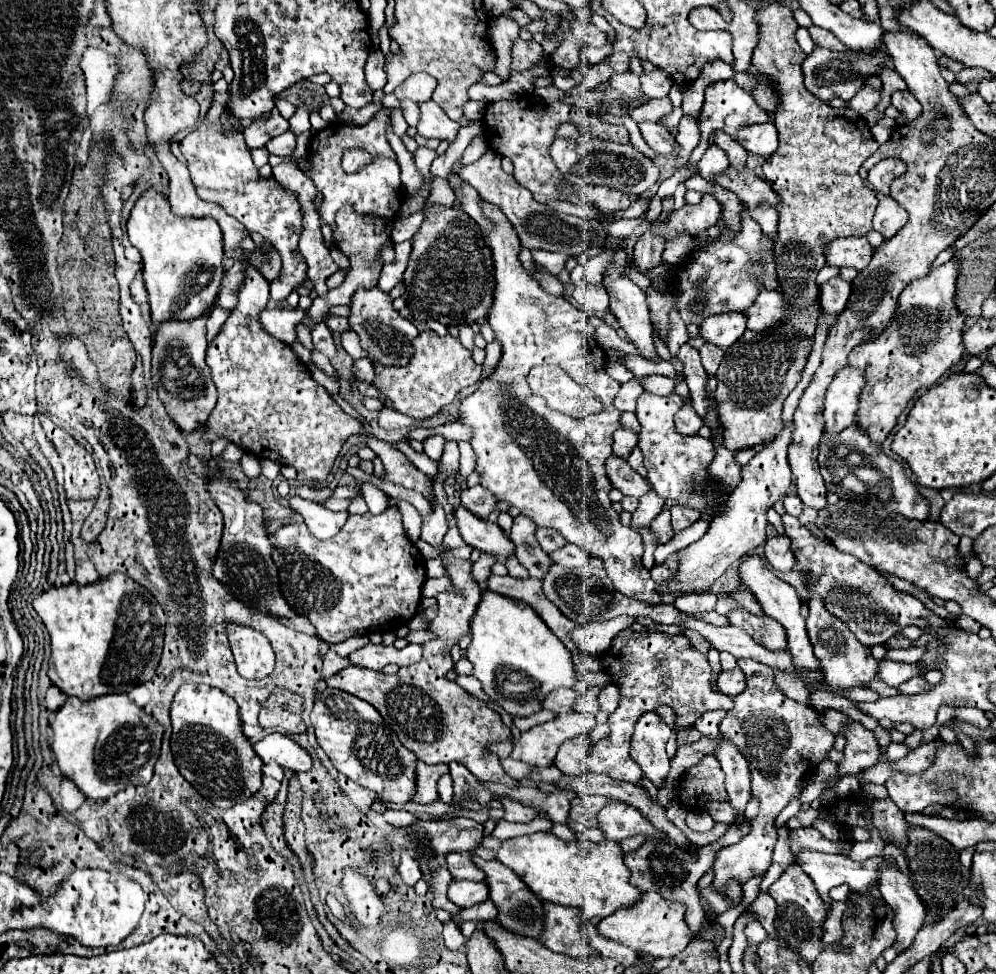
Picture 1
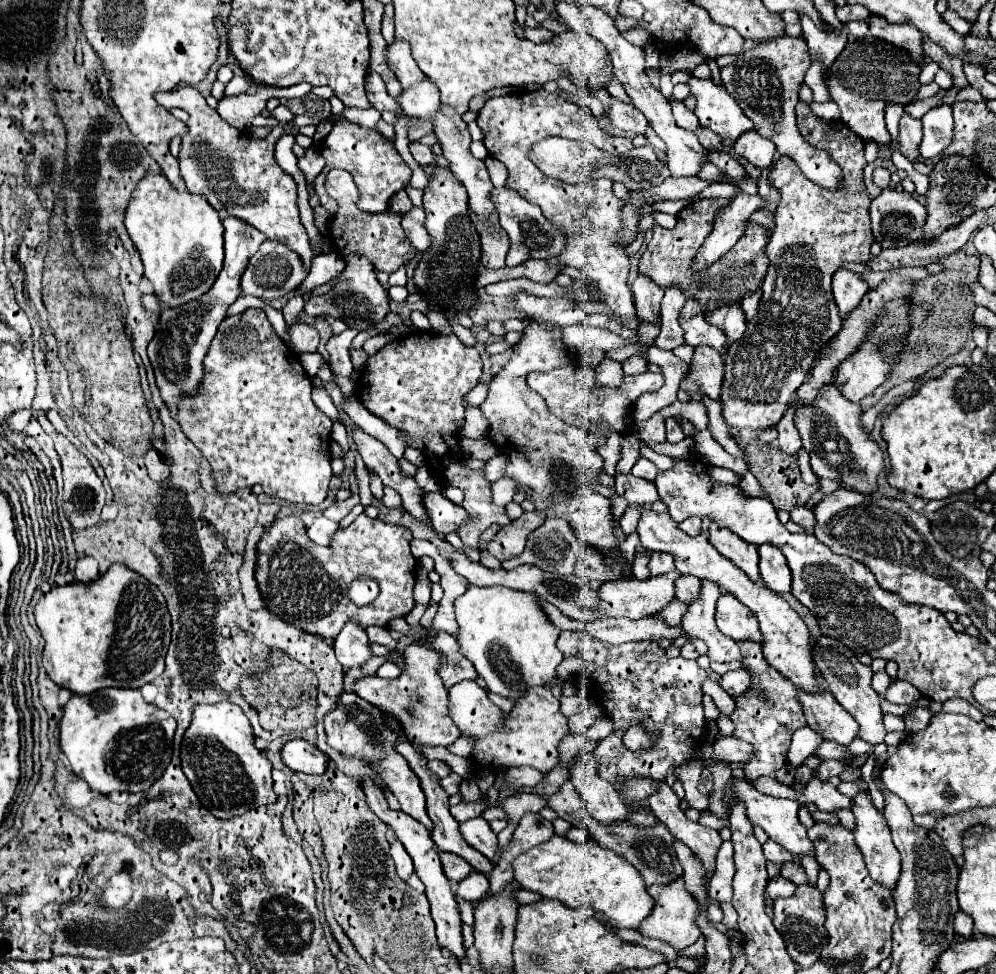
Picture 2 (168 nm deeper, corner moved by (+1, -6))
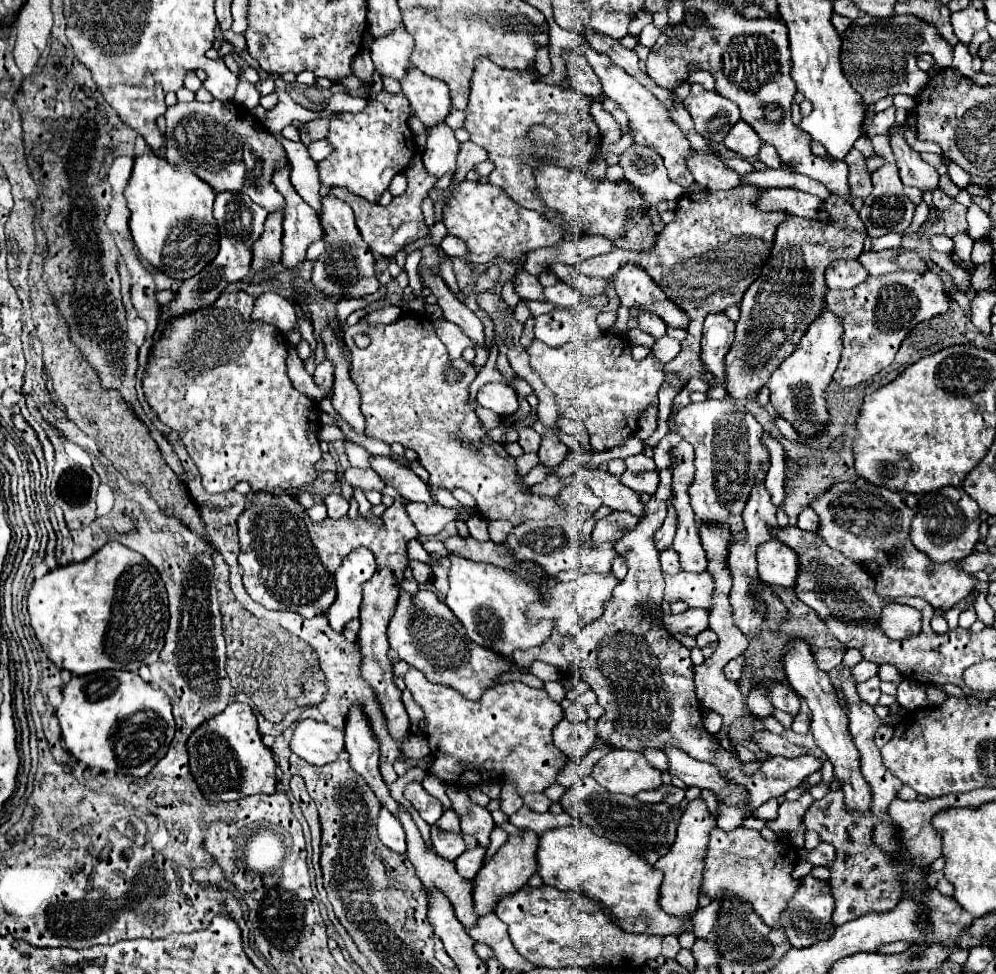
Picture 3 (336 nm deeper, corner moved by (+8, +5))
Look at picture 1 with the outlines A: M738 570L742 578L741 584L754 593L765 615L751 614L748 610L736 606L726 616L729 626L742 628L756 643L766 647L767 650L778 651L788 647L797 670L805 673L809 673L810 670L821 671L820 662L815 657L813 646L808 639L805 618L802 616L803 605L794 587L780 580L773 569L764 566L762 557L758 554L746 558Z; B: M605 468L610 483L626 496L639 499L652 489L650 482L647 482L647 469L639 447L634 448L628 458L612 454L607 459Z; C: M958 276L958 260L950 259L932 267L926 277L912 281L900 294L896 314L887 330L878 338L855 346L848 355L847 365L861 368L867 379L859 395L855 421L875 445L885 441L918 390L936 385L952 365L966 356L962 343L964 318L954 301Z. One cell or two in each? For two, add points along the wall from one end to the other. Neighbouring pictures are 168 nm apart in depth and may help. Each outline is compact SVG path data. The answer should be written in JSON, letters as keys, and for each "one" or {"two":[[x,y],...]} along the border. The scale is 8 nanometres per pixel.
{"A":{"two":[[765,615],[773,617],[782,626],[786,634],[787,646]]},"B":{"two":[[627,458],[627,463],[646,477]]},"C":"one"}

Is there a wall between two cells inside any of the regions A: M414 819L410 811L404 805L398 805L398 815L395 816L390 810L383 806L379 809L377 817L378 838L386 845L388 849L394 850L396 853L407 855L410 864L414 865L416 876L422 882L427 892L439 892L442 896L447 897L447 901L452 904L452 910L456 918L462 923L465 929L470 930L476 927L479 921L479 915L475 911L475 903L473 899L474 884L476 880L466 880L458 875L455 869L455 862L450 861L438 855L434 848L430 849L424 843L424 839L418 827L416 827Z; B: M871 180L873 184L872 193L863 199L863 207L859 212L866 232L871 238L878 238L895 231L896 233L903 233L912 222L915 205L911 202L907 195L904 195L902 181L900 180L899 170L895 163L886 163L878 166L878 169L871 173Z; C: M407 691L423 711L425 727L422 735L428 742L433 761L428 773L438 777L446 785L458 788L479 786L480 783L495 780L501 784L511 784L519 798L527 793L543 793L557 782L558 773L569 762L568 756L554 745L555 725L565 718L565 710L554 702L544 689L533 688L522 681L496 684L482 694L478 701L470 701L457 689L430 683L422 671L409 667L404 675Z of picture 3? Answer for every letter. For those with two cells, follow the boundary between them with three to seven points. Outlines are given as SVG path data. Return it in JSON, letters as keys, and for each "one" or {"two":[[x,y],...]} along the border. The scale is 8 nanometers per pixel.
{"A":{"two":[[397,816],[405,836],[405,853]]},"B":"one","C":"one"}

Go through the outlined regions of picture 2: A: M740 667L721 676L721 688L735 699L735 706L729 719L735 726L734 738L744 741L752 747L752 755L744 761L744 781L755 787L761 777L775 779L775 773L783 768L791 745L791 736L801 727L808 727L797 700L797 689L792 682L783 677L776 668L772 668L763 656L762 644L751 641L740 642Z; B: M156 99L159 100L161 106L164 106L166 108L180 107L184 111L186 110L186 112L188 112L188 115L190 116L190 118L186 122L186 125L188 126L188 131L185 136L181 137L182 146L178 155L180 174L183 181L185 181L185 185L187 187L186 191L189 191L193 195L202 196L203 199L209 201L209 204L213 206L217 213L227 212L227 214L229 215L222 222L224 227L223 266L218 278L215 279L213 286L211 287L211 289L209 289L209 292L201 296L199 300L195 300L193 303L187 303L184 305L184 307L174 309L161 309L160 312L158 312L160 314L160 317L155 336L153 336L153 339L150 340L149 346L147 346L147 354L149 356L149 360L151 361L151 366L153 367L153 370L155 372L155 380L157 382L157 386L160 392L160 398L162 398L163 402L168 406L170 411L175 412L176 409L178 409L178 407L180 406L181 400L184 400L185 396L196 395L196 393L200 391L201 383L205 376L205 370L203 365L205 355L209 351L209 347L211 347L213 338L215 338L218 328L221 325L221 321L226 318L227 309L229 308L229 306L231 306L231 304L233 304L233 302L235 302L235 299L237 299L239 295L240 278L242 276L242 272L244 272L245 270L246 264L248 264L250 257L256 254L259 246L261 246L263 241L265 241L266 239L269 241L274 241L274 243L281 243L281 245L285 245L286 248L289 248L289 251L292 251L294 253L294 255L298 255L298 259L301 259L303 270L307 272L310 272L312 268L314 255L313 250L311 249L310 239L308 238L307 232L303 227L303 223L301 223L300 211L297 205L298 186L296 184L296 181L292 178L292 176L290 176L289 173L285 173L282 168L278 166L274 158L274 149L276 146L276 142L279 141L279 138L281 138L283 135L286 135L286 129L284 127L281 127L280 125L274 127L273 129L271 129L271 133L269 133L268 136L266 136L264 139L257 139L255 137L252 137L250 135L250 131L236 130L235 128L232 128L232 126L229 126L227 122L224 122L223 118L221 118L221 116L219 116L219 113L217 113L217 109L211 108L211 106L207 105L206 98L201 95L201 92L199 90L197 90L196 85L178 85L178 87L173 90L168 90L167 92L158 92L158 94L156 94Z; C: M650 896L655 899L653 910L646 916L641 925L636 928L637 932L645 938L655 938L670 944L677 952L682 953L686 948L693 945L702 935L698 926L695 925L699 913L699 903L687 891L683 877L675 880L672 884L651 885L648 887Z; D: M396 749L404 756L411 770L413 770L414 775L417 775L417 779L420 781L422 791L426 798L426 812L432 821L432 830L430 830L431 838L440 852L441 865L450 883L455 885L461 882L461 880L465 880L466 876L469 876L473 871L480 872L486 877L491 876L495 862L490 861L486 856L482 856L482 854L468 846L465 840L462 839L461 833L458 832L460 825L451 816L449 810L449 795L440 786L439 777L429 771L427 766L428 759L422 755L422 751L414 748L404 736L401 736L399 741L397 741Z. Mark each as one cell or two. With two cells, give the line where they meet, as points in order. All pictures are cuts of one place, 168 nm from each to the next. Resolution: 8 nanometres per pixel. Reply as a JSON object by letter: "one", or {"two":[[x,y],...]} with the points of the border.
{"A":{"two":[[742,667],[749,677],[749,686],[743,693],[734,698]]},"B":{"two":[[229,216],[232,215],[248,223],[266,238]]},"C":"one","D":{"two":[[440,853],[449,852],[458,855],[473,870]]}}

